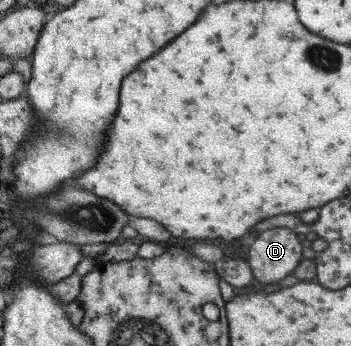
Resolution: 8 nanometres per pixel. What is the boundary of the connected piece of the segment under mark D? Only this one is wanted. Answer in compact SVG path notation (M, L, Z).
M280 227L265 230L256 236L256 241L249 248L249 265L253 276L262 284L280 283L287 276L292 276L302 260L302 245L297 233Z

